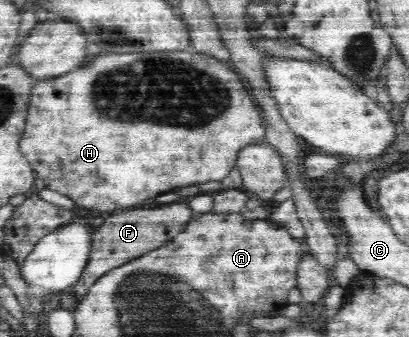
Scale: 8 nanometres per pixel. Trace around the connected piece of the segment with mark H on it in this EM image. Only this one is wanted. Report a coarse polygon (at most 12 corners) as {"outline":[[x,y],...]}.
{"outline":[[214,55],[31,86],[20,151],[100,212],[222,180],[263,115]]}

